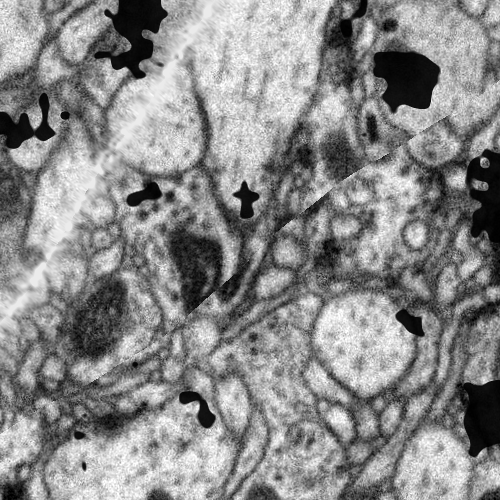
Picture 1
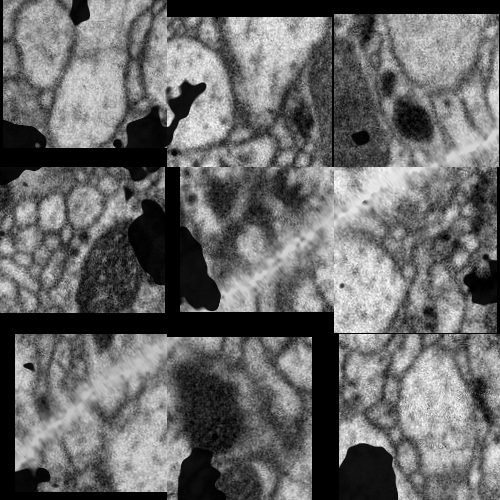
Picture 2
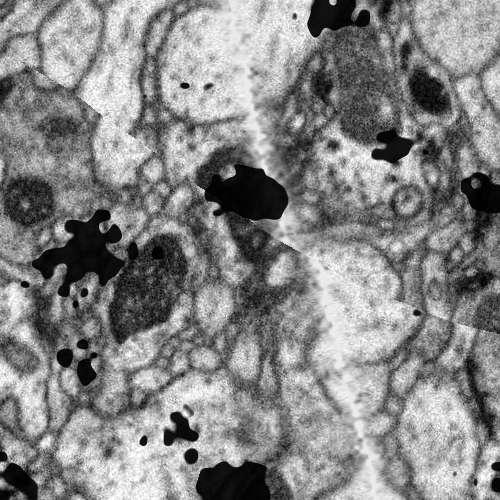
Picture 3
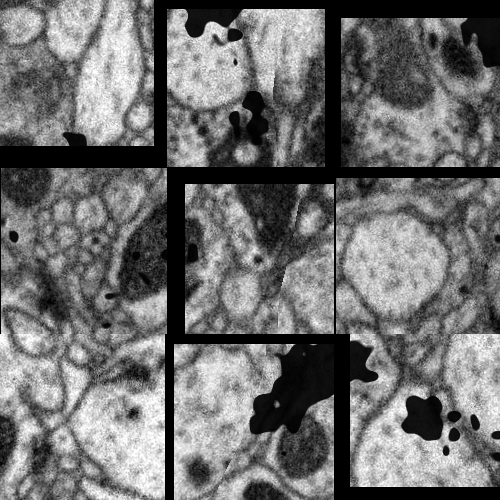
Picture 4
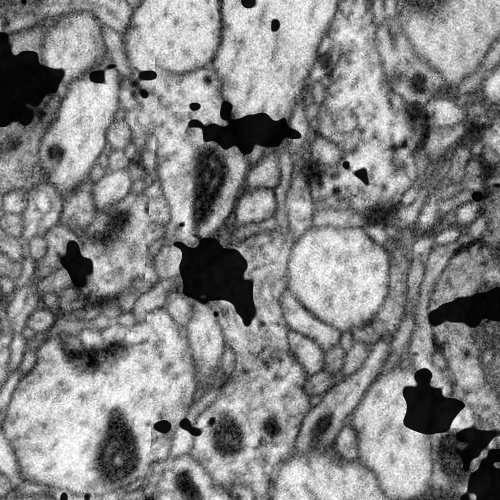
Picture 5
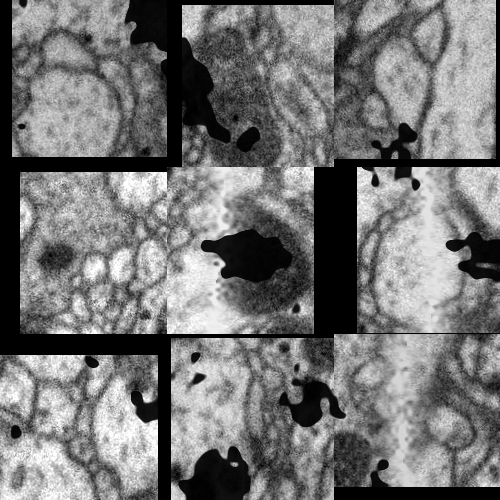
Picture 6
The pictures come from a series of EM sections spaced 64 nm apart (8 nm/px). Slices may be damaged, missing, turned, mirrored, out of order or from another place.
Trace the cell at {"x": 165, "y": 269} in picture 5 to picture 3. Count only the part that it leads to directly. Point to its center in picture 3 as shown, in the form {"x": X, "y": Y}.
{"x": 214, "y": 306}

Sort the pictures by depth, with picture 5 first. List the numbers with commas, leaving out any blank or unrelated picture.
5, 1, 4, 3, 2, 6

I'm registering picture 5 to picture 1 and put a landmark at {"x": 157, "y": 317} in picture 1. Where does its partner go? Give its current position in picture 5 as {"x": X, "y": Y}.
{"x": 165, "y": 211}

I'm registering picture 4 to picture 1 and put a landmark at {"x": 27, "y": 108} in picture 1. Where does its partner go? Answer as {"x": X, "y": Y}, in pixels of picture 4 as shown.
{"x": 70, "y": 5}

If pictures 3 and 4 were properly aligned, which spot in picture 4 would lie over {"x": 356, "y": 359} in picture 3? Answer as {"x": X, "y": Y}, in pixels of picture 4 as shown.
{"x": 384, "y": 312}

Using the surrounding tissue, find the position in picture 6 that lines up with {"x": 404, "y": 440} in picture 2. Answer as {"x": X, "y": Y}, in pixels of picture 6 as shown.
{"x": 100, "y": 476}

